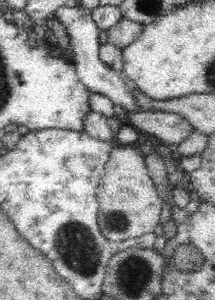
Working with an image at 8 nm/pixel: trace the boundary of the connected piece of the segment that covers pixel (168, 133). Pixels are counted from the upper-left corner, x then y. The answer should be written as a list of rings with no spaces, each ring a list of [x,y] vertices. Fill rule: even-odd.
[[[165,111],[137,112],[129,114],[128,119],[132,127],[153,135],[173,149],[189,139],[195,131],[182,115]]]

